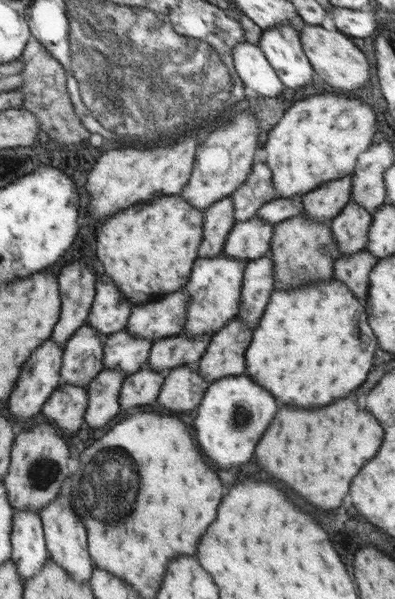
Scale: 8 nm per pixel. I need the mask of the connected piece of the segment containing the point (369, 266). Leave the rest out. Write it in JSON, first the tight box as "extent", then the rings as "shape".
{"extent":[334,249,378,303],"shape":[[[368,249],[361,250],[357,254],[345,254],[337,262],[334,277],[349,285],[349,289],[359,297],[359,301],[365,303],[368,277],[378,260]]]}

